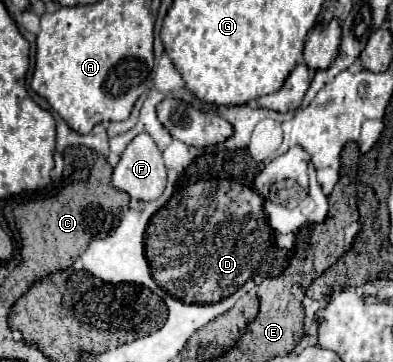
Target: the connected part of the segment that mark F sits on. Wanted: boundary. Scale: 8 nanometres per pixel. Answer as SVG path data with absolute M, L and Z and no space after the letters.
M138 134L124 150L114 168L114 186L142 202L152 202L164 192L166 166L148 134Z

